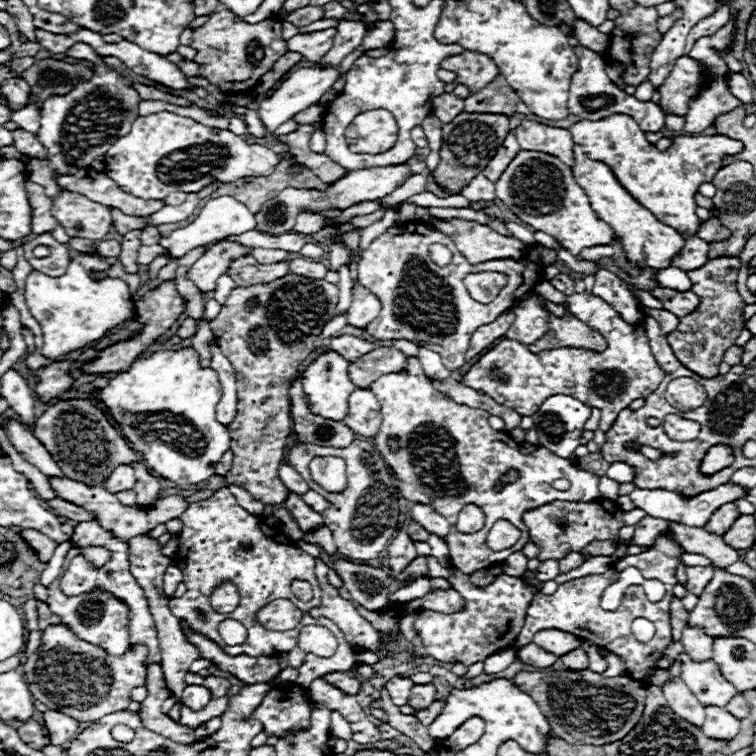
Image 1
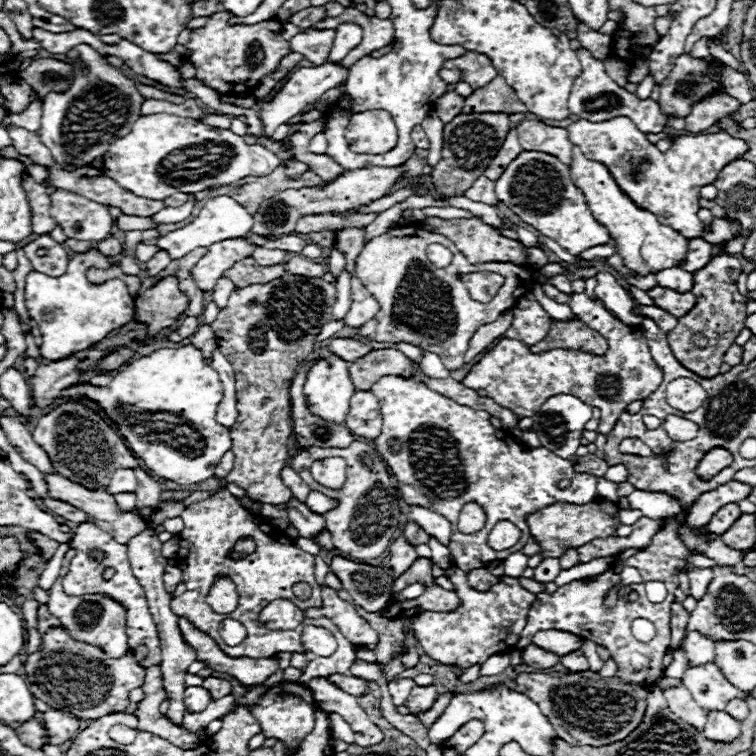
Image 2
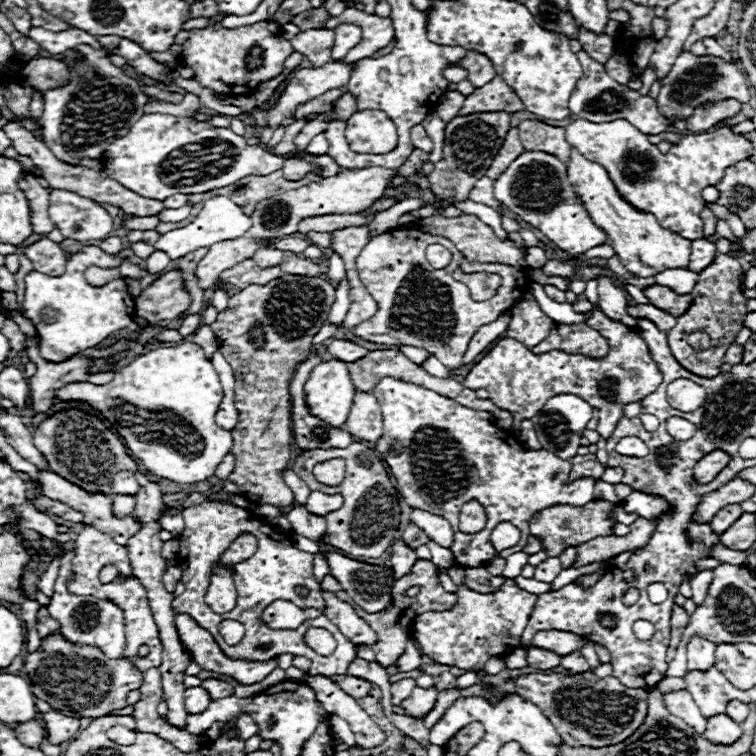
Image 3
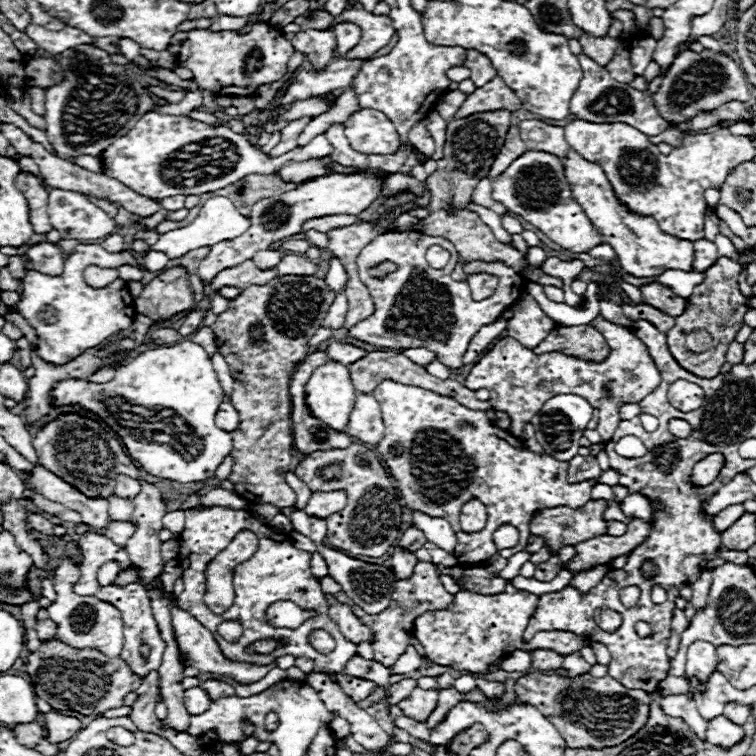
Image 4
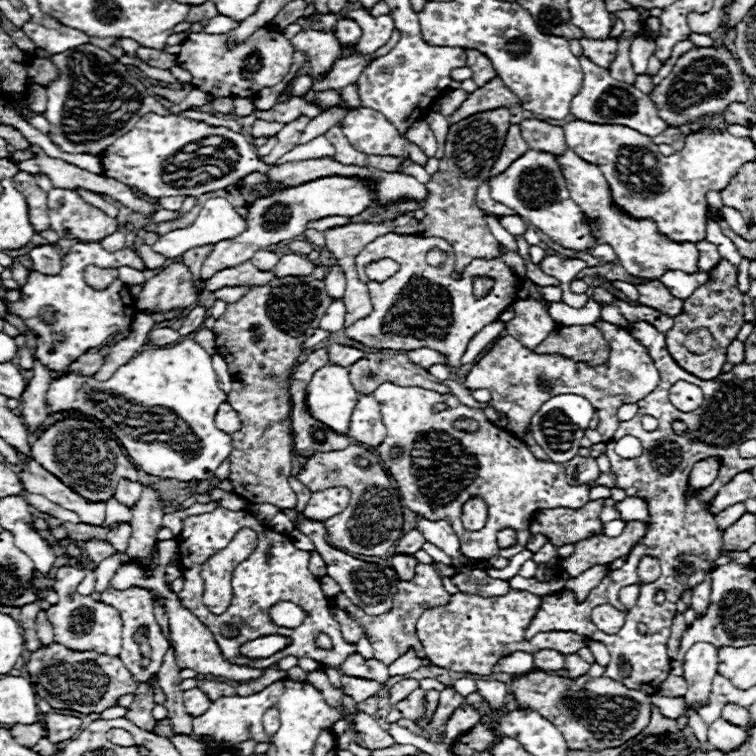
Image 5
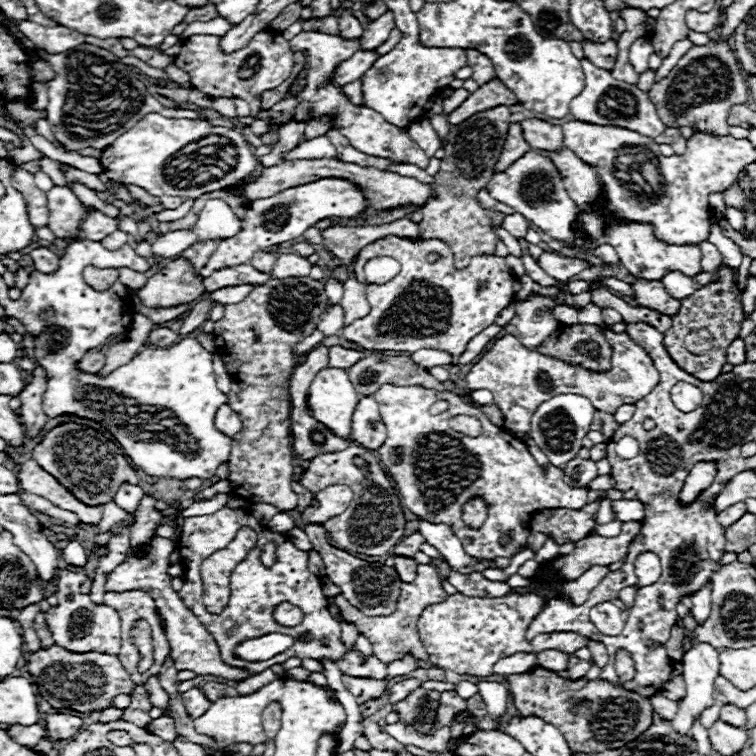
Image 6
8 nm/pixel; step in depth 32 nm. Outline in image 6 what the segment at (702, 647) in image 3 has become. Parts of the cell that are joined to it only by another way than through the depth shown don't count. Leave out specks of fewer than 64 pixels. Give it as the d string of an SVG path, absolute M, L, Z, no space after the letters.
M706 642L694 644L682 658L682 678L686 682L686 698L682 700L672 726L676 732L688 736L702 710L714 704L714 680L720 674L720 660L716 648Z

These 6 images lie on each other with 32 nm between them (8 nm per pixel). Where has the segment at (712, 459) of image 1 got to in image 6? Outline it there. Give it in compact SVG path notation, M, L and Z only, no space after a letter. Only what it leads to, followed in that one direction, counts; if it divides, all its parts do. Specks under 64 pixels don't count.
M700 462L696 464L688 478L684 480L684 486L680 490L680 504L690 504L696 500L696 496L700 496L700 492L704 488L708 488L708 484L714 480L716 476L716 466L714 462Z

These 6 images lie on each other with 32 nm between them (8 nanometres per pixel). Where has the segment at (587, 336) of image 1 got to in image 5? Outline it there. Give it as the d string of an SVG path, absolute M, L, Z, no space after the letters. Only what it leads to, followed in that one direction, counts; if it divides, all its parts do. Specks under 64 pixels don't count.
M558 326L538 348L538 354L560 354L564 358L586 362L588 366L602 366L608 362L610 346L602 332L588 326Z

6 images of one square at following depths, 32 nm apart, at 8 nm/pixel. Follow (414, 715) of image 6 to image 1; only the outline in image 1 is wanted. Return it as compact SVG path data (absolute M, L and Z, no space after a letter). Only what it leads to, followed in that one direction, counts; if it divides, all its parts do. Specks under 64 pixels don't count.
M416 684L416 686L412 688L412 696L410 696L408 704L410 704L414 710L424 710L424 708L428 708L434 700L436 700L436 688L434 688L434 684L424 684L424 686Z

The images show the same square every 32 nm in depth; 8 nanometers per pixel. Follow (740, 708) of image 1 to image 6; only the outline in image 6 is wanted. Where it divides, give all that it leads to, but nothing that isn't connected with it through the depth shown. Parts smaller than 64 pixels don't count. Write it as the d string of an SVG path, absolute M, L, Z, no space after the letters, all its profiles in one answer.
M726 704L724 708L720 708L720 720L724 720L726 724L742 728L746 724L746 714L744 714L744 710L740 710L732 704Z

